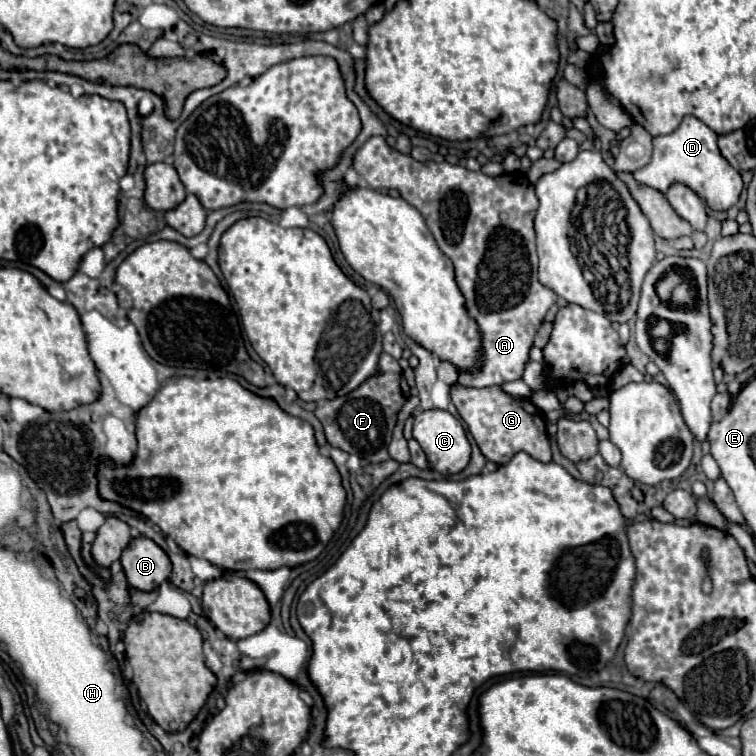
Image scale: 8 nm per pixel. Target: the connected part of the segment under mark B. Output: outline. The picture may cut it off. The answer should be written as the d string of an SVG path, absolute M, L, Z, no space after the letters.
M133 538L121 554L121 566L131 588L141 592L157 590L171 574L167 554L149 538Z

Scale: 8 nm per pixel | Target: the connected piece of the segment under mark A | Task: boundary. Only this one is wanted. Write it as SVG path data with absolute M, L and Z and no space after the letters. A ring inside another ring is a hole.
M381 136L369 138L355 152L353 168L373 190L377 188L399 190L401 198L413 204L421 212L421 216L429 224L427 228L431 230L437 246L455 266L455 282L465 298L469 316L479 326L479 336L481 336L477 368L459 370L459 382L463 386L481 388L481 386L493 386L493 384L503 384L521 378L525 362L529 360L533 336L539 330L549 306L557 300L557 294L545 288L537 280L537 254L535 254L535 230L533 230L537 198L529 178L521 172L489 178L483 172L471 172L459 164L435 162L435 160L415 162L411 156L405 156L395 148L387 146L385 138Z

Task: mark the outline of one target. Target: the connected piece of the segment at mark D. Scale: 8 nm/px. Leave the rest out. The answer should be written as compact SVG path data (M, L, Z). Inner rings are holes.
M685 116L681 126L667 136L653 138L653 158L647 166L633 172L635 180L657 188L661 194L667 194L667 190L673 184L685 184L689 186L711 210L729 210L741 196L743 190L743 178L741 174L721 156L717 148L717 134L705 126L695 116Z

